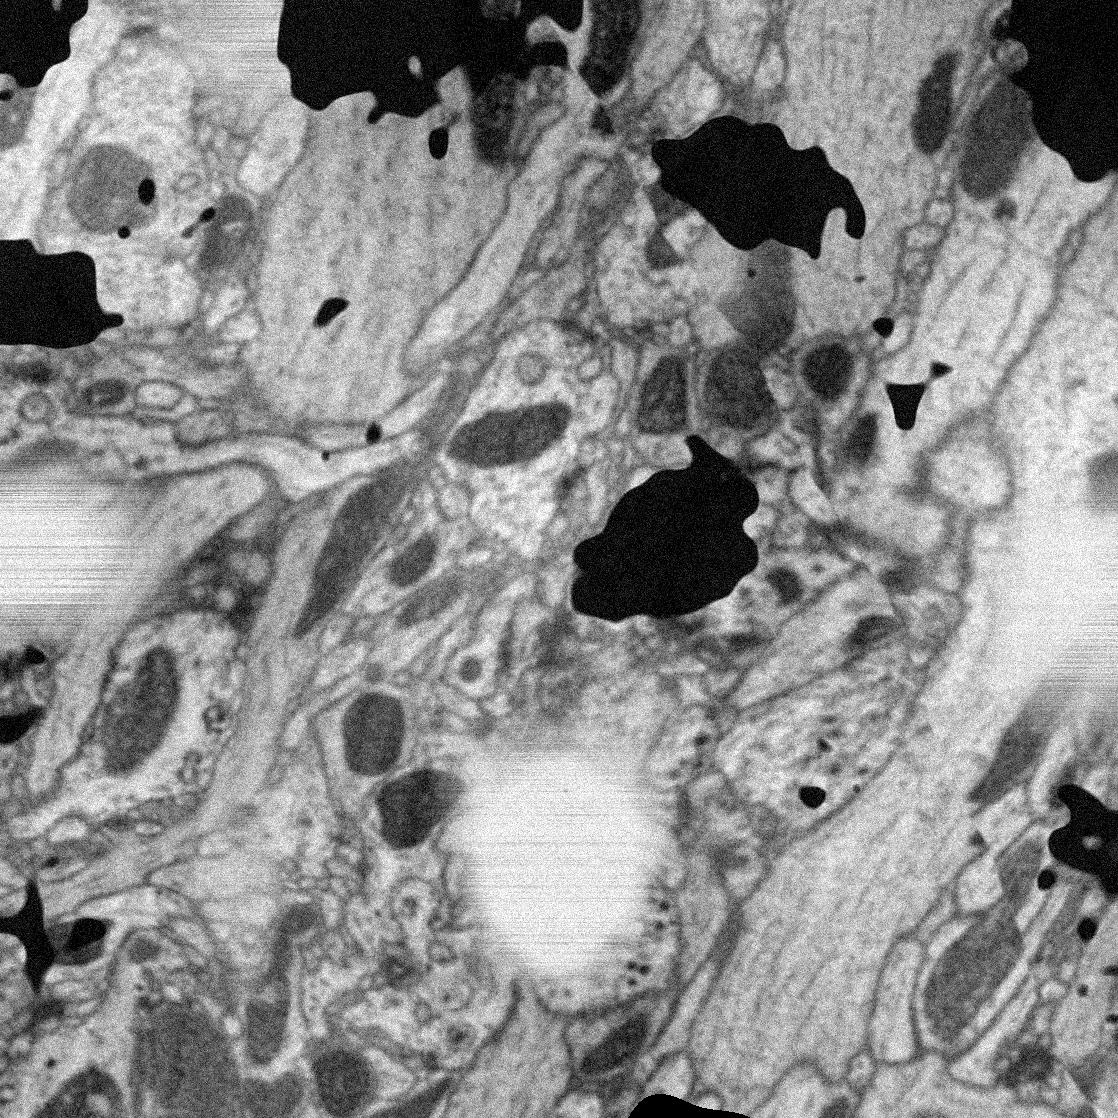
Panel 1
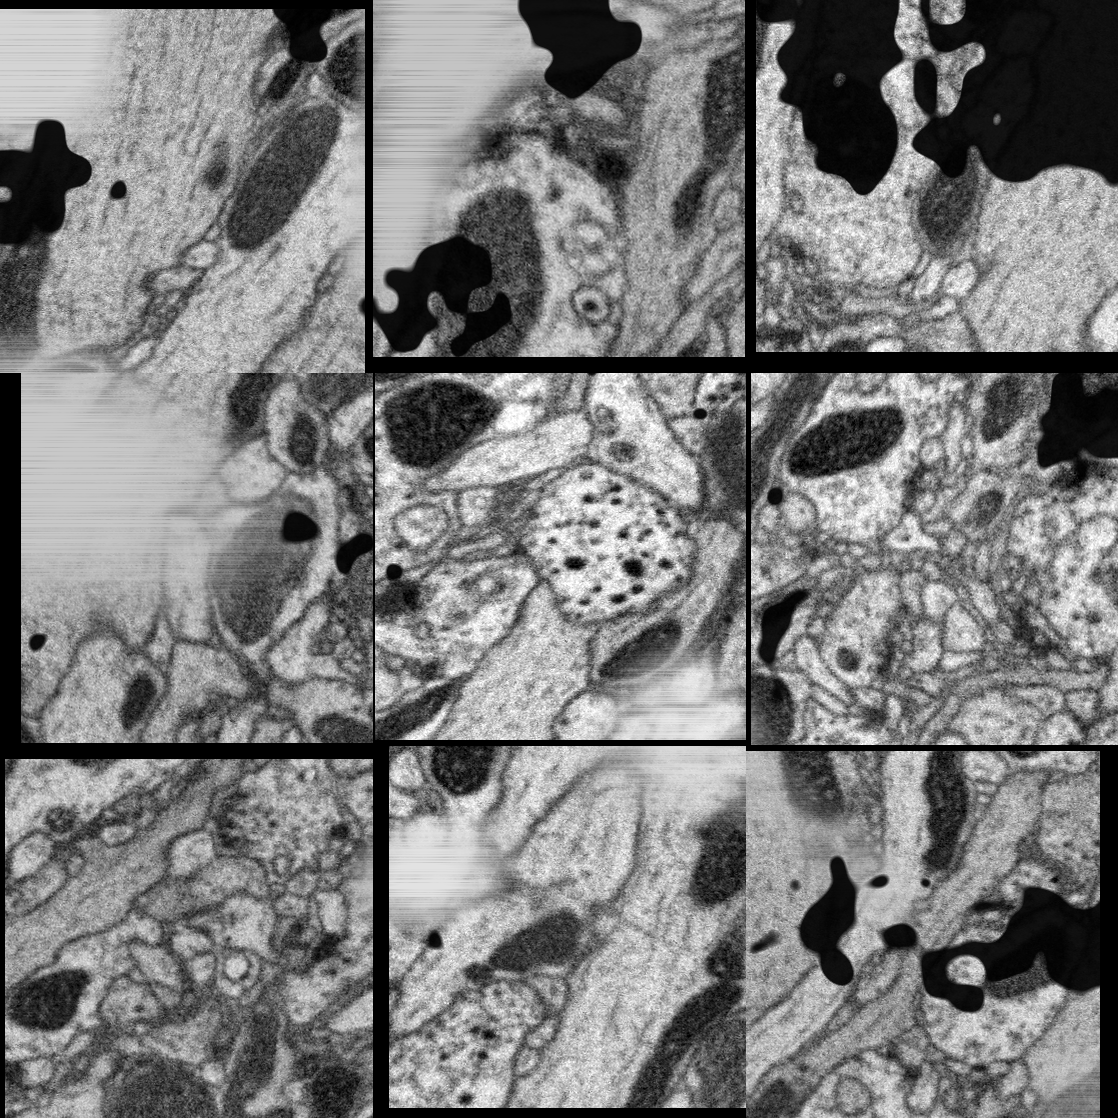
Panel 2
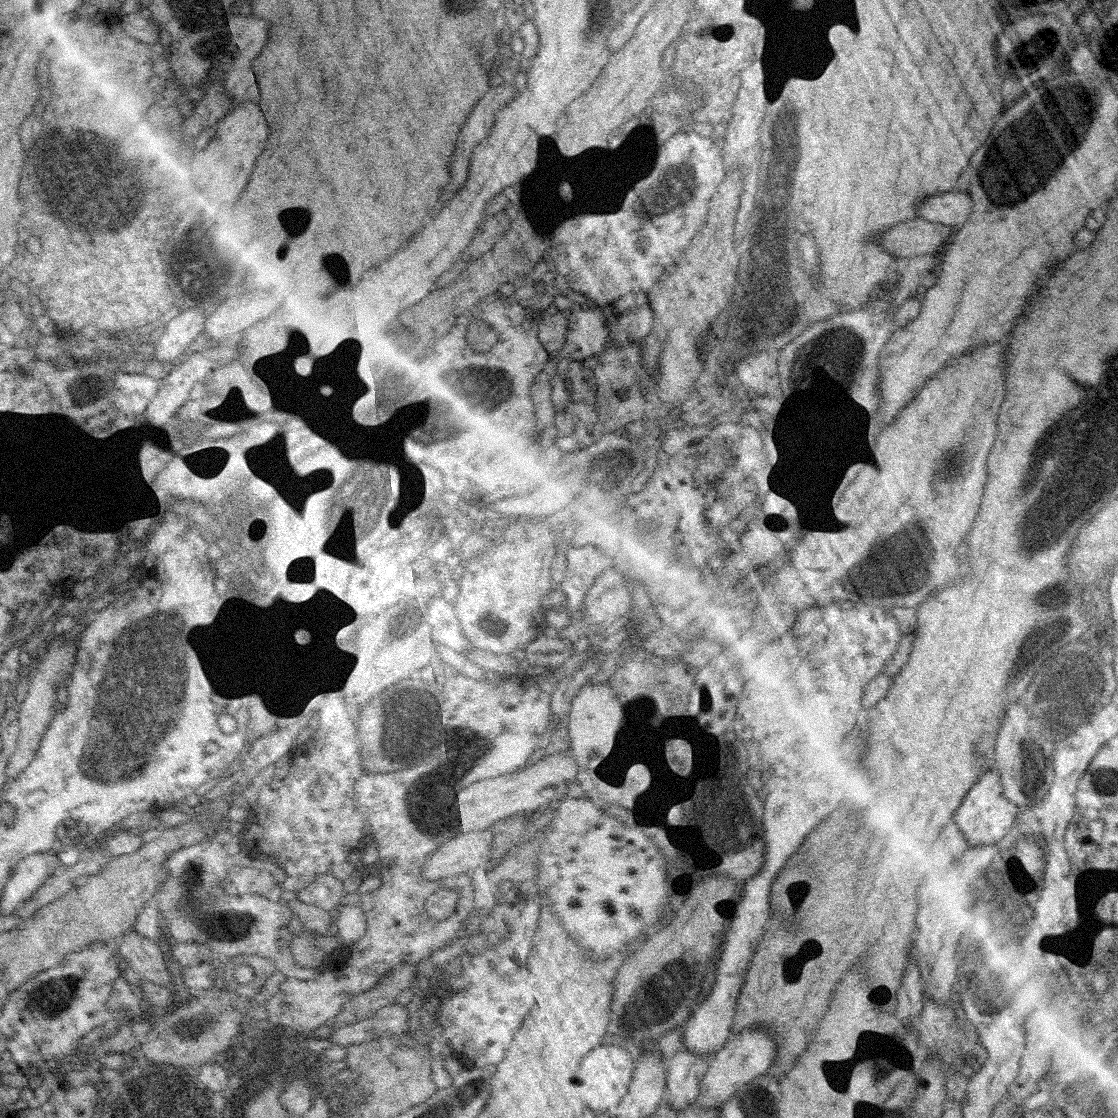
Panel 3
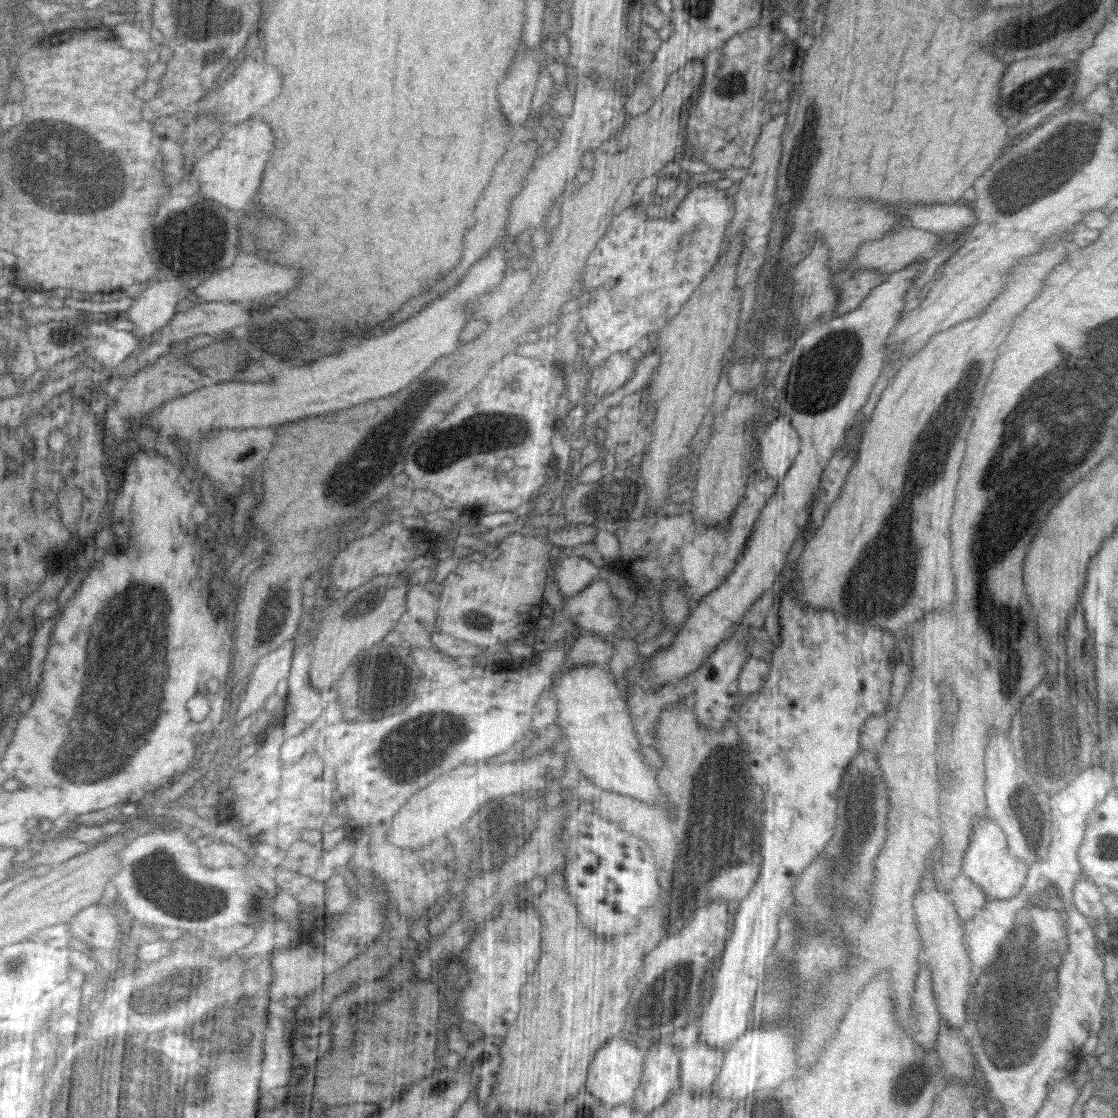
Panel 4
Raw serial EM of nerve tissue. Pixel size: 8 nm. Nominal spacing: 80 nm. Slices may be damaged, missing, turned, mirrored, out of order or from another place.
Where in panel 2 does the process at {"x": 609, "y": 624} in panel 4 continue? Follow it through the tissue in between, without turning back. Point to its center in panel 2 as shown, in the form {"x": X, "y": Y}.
{"x": 960, "y": 632}

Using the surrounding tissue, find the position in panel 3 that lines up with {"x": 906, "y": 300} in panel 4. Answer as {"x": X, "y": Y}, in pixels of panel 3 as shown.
{"x": 908, "y": 301}

